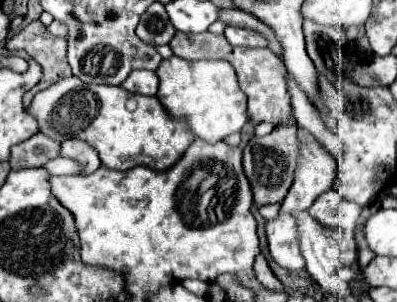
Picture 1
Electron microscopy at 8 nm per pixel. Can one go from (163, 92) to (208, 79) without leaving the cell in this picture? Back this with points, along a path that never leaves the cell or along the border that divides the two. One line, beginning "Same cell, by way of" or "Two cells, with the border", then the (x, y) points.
Same cell, by way of (204, 88)

